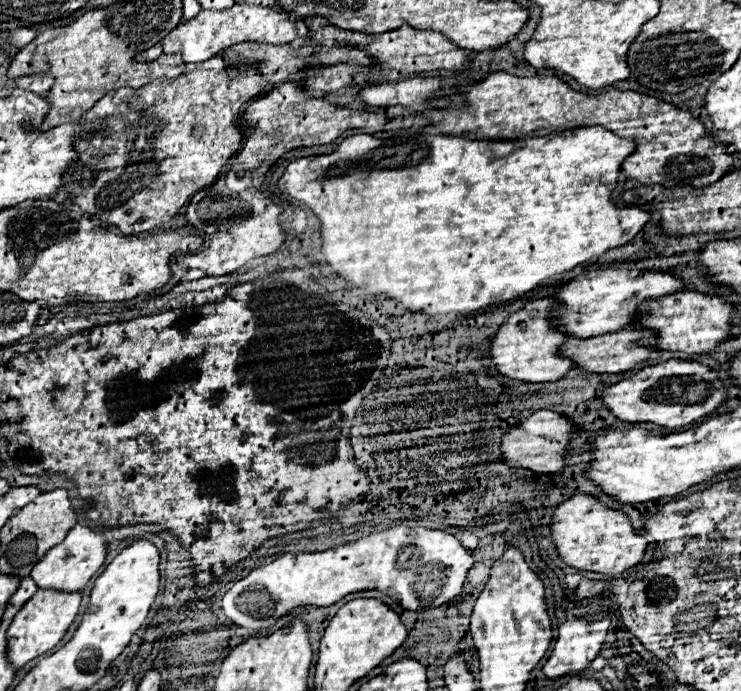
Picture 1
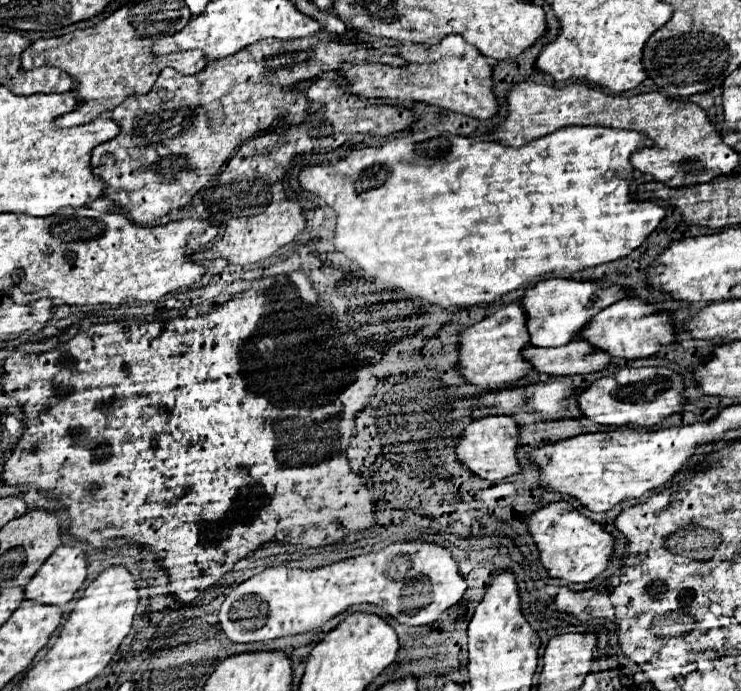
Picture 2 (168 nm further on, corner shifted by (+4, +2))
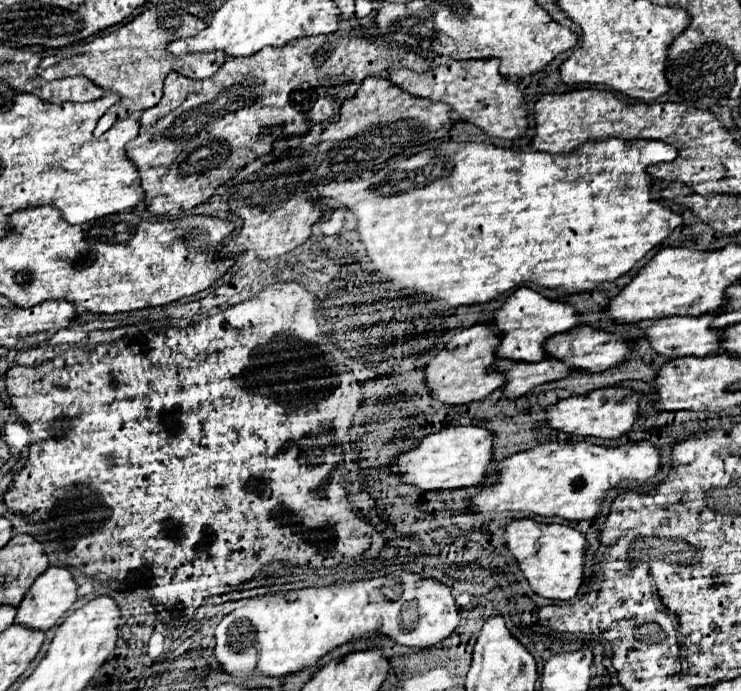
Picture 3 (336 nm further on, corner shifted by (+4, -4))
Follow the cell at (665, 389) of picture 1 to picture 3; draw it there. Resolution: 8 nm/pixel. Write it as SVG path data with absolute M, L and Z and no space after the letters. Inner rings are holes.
M614 386L592 390L586 396L570 396L558 400L554 406L546 410L546 422L550 428L574 436L596 436L596 438L618 438L626 434L638 418L638 400L640 394L630 388Z

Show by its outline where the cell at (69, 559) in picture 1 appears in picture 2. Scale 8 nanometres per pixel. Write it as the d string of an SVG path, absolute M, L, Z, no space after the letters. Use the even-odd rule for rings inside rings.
M58 546L24 588L24 596L40 604L64 606L84 584L88 570L80 546Z

